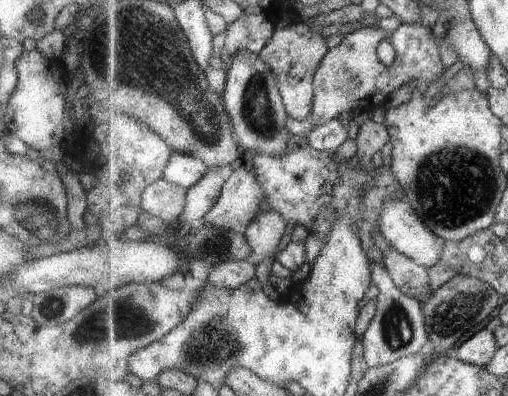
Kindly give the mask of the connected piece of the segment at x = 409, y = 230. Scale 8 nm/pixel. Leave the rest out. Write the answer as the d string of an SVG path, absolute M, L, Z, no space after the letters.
M405 198L387 200L381 206L380 216L376 221L378 230L389 242L390 246L399 252L405 253L421 266L431 268L435 266L442 257L441 246L439 246L439 235L435 234L427 225L426 221L415 212L415 209Z

